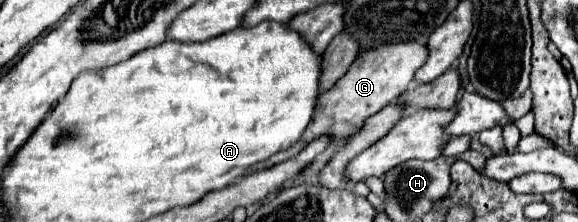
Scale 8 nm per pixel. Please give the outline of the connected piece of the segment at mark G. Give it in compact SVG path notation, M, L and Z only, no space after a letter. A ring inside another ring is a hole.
M411 42L411 44L389 44L387 48L377 48L377 50L365 52L363 56L359 56L351 64L347 74L331 90L327 90L325 94L321 94L317 98L313 118L307 126L307 132L303 132L303 136L299 138L297 146L287 148L283 152L277 152L275 156L271 156L265 162L253 164L249 172L271 168L277 162L287 160L287 158L295 156L297 152L301 152L305 144L309 144L321 136L329 136L331 140L347 140L349 136L353 136L355 132L361 130L361 126L365 124L367 118L371 118L379 110L383 110L387 104L395 102L407 90L415 72L419 70L419 66L425 64L425 60L427 60L427 48L419 46L415 42Z

